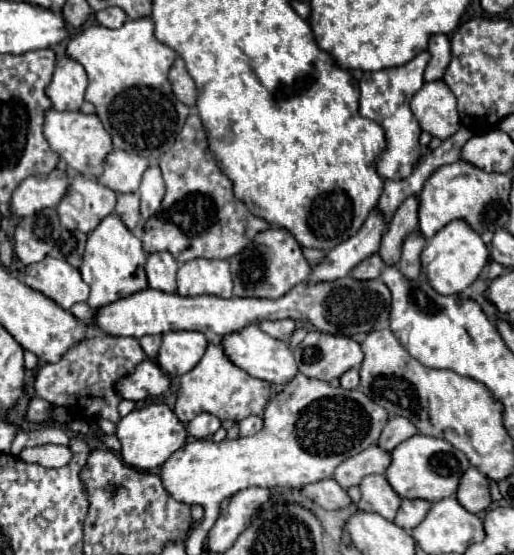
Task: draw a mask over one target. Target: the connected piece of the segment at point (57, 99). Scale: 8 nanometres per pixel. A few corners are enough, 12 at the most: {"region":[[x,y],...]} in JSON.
{"region":[[63,56],[47,98],[55,110],[79,110],[87,88],[81,64]]}

